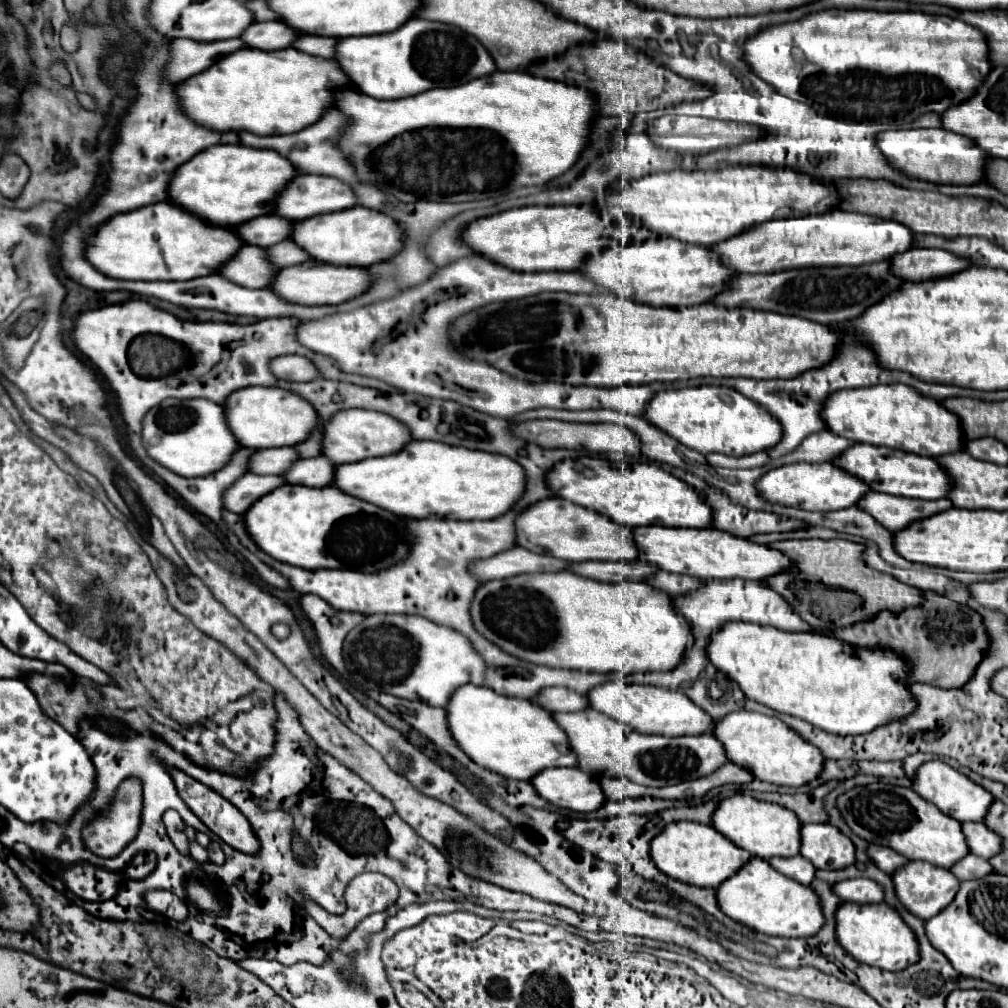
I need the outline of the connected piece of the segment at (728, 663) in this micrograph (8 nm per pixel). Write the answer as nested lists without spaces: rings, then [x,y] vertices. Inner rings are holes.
[[[726,623],[716,631],[706,645],[710,663],[720,669],[726,677],[736,681],[744,695],[756,703],[762,703],[778,713],[792,715],[836,735],[858,735],[868,733],[888,721],[896,721],[914,709],[912,695],[906,685],[908,663],[882,649],[860,649],[856,655],[848,645],[834,637],[818,633],[784,633],[774,627],[762,627],[754,623]]]

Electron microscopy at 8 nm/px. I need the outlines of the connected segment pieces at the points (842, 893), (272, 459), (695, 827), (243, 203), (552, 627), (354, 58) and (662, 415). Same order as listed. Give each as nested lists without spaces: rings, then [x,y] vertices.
[[[848,879],[832,885],[832,891],[842,901],[852,903],[880,903],[884,897],[882,887],[872,879]]]
[[[294,447],[260,449],[248,461],[248,471],[256,475],[280,475],[298,459]]]
[[[678,821],[666,825],[662,833],[652,839],[650,857],[664,875],[688,885],[712,889],[716,889],[724,879],[734,875],[750,859],[748,851],[730,843],[714,827],[692,821]]]
[[[212,145],[200,153],[196,153],[190,161],[180,165],[168,183],[168,203],[182,207],[184,211],[194,213],[198,219],[204,219],[216,227],[236,227],[244,221],[250,221],[260,215],[268,215],[272,207],[272,199],[288,179],[296,177],[296,169],[288,159],[270,149],[250,149],[244,145]]]
[[[570,571],[524,573],[510,579],[482,583],[472,599],[470,615],[476,631],[508,655],[560,669],[594,673],[618,671],[622,675],[638,671],[670,671],[682,661],[686,647],[692,643],[688,623],[672,609],[672,597],[664,591],[634,581],[600,583],[572,575]]]
[[[410,19],[402,27],[390,33],[368,37],[344,37],[336,41],[334,61],[350,79],[350,85],[376,99],[410,97],[434,87],[454,87],[476,77],[484,77],[496,71],[494,59],[486,49],[462,29],[456,27],[456,51],[454,51],[454,27],[436,21]]]
[[[716,385],[660,391],[648,401],[648,407],[642,415],[644,419],[648,419],[648,423],[660,427],[660,431],[672,435],[694,451],[700,451],[702,455],[724,453],[742,457],[764,451],[776,445],[782,437],[782,427],[770,413],[766,413],[762,407],[758,407],[738,391]]]

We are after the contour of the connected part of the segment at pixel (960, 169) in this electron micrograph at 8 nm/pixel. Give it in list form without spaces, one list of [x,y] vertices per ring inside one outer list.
[[[902,129],[884,131],[876,135],[874,145],[882,151],[886,161],[896,167],[896,171],[930,181],[930,183],[950,183],[950,185],[972,185],[984,177],[984,163],[988,159],[978,147],[974,147],[966,137],[954,135],[946,129]]]

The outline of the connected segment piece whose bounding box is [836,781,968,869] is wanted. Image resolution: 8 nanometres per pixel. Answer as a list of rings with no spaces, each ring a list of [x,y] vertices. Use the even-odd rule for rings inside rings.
[[[882,781],[870,785],[856,785],[850,791],[838,795],[836,809],[854,835],[868,843],[880,843],[892,847],[906,859],[928,861],[936,867],[952,867],[958,859],[968,855],[960,821],[944,815],[936,805],[924,805],[924,799],[912,789],[886,785]]]

